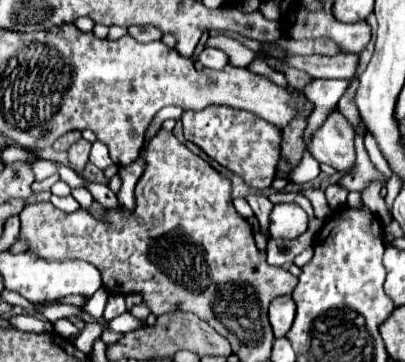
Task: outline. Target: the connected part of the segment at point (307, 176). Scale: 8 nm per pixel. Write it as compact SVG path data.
M307 151L305 153L305 157L303 157L303 161L297 165L297 167L293 168L293 171L289 171L285 178L282 178L282 172L277 171L275 178L287 179L287 181L291 181L291 183L295 183L295 185L303 185L303 183L307 183L307 181L313 181L317 175L319 175L319 163L311 157L311 153Z

